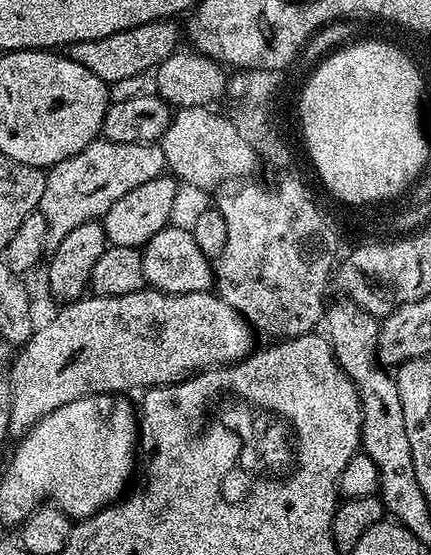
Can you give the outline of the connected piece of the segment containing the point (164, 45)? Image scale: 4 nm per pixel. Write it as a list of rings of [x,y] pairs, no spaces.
[[[173,18],[152,20],[127,30],[119,30],[115,34],[107,34],[103,38],[91,38],[83,42],[68,45],[67,55],[79,66],[87,66],[95,78],[102,80],[107,86],[120,82],[125,78],[135,78],[152,73],[163,61],[178,51],[183,32],[177,29],[178,21]]]

